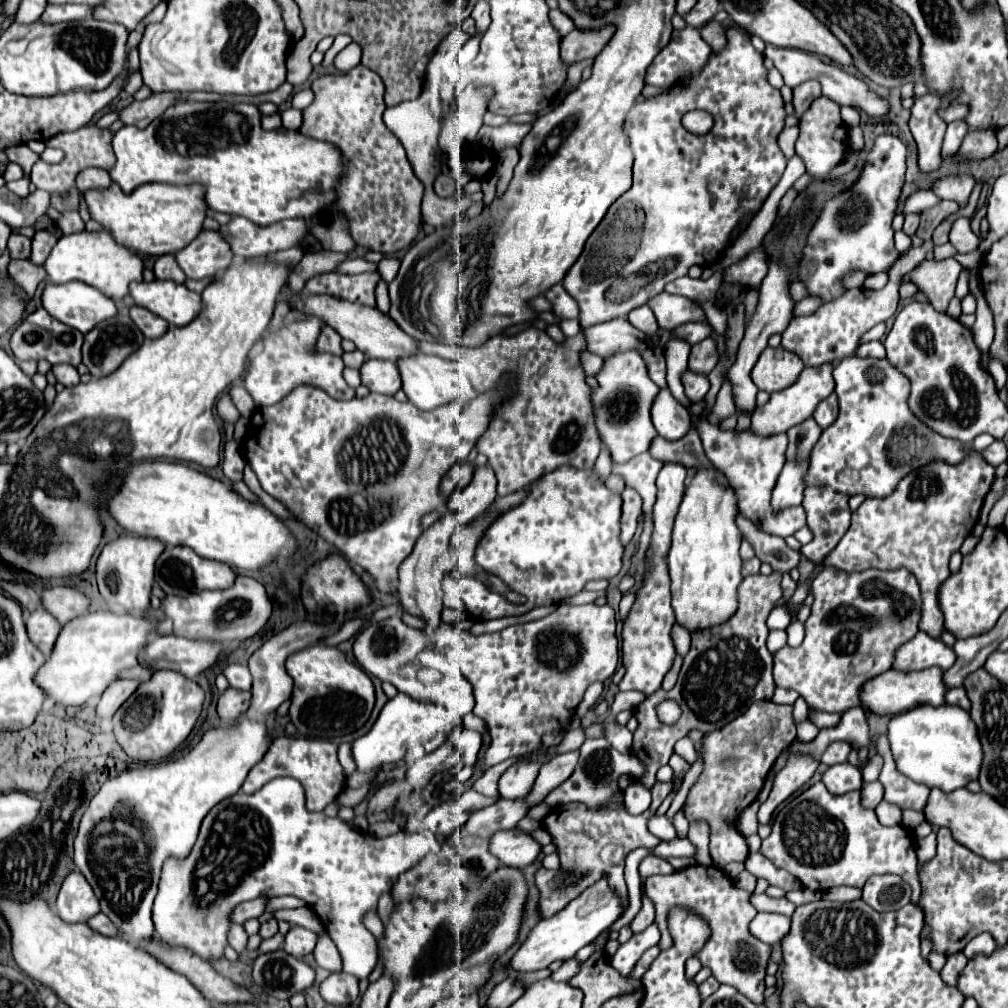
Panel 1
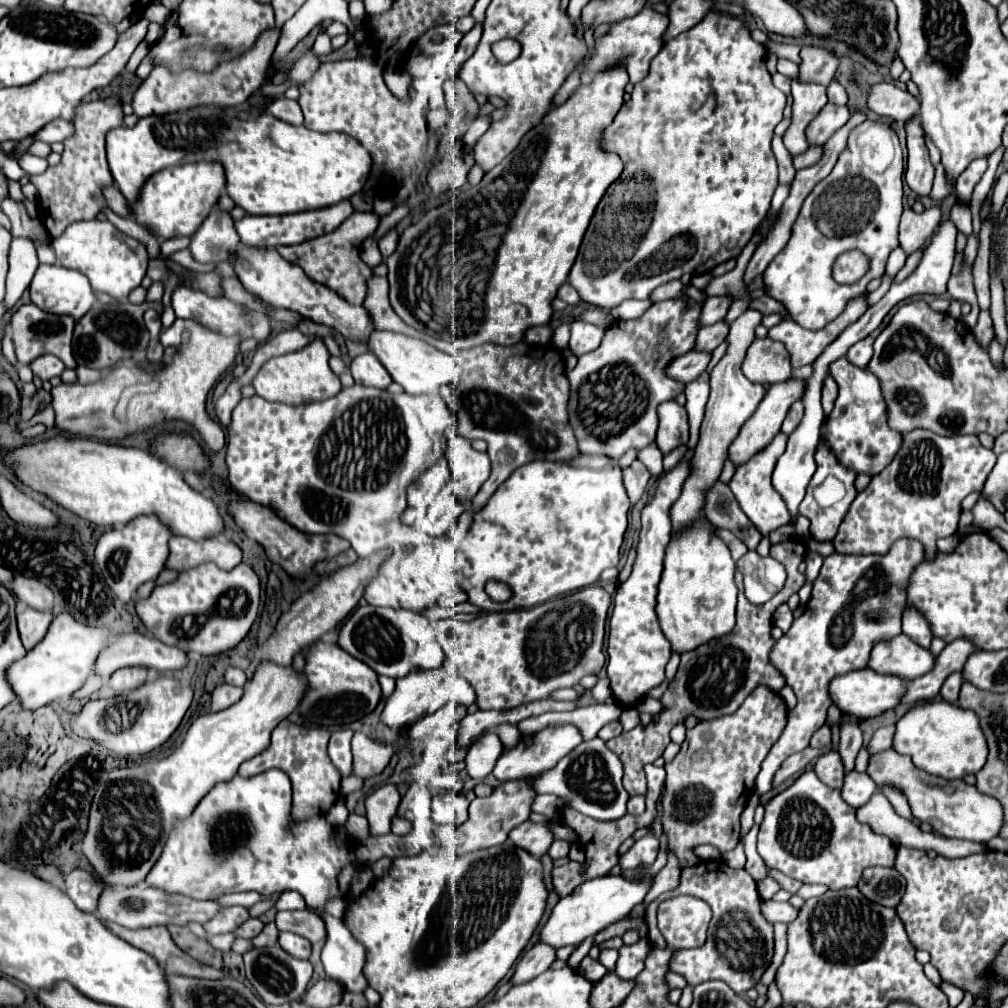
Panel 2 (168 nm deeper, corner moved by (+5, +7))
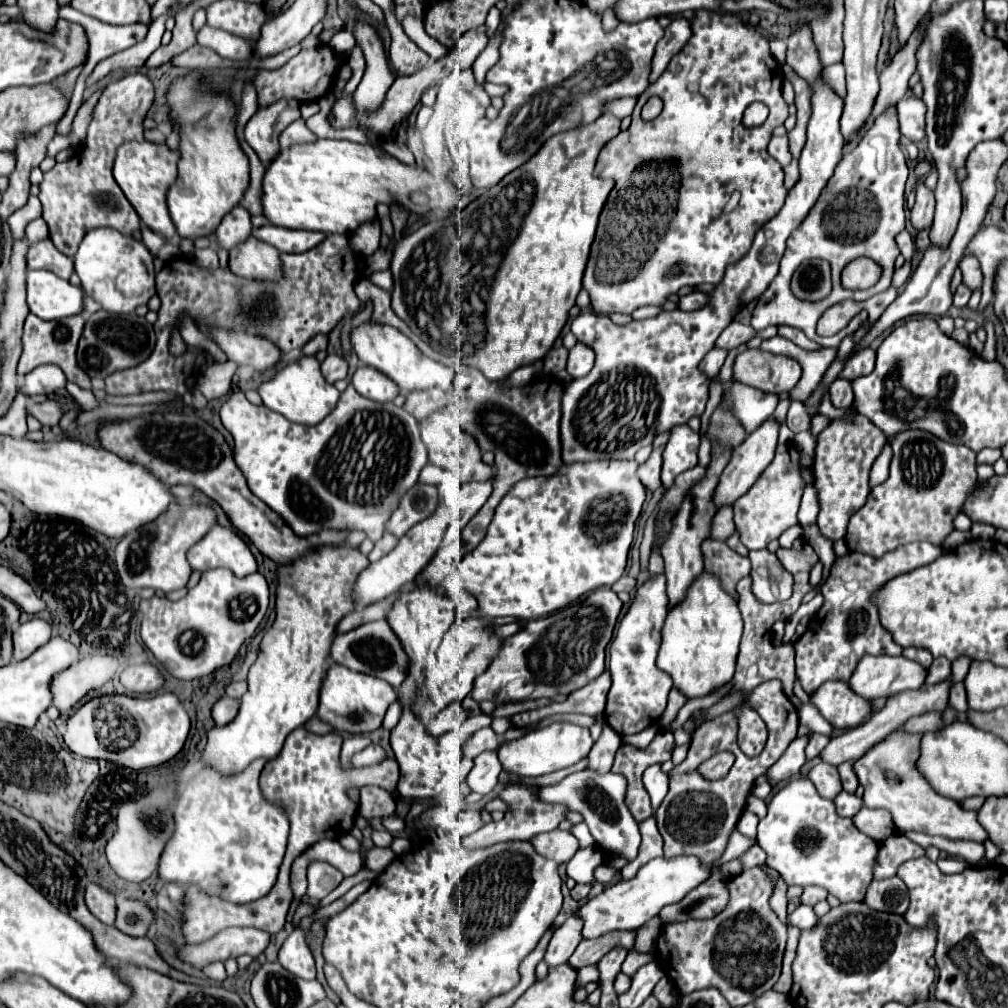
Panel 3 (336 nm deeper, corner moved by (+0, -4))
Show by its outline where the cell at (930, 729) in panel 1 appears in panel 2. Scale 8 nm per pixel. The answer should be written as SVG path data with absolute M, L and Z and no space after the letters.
M942 699L924 701L910 707L896 723L892 747L902 755L910 755L918 769L942 779L962 779L968 773L978 773L988 757L986 739L978 725L976 713Z

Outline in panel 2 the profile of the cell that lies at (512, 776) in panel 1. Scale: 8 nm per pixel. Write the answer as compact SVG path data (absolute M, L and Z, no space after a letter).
M574 725L548 727L548 729L544 729L532 737L524 735L522 741L514 749L504 751L504 755L498 759L492 775L498 781L514 781L514 779L524 779L528 775L538 775L542 771L552 769L566 753L570 753L570 749L574 749L574 745L580 745L580 743L582 743L582 733Z

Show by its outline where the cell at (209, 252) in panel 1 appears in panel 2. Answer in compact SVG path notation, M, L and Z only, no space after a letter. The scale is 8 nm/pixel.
M212 209L200 229L190 239L190 253L198 263L222 263L228 261L240 247L238 233L234 233L234 221L228 213Z

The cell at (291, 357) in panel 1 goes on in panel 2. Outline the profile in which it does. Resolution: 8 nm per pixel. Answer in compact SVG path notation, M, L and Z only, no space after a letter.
M318 339L310 343L306 349L300 349L298 353L286 353L286 355L268 359L256 373L252 387L256 389L256 395L264 397L266 401L280 401L288 405L296 405L296 403L300 405L306 401L320 401L320 399L334 397L338 391L342 391L342 383L332 373L328 359L330 359L330 353L326 345Z

